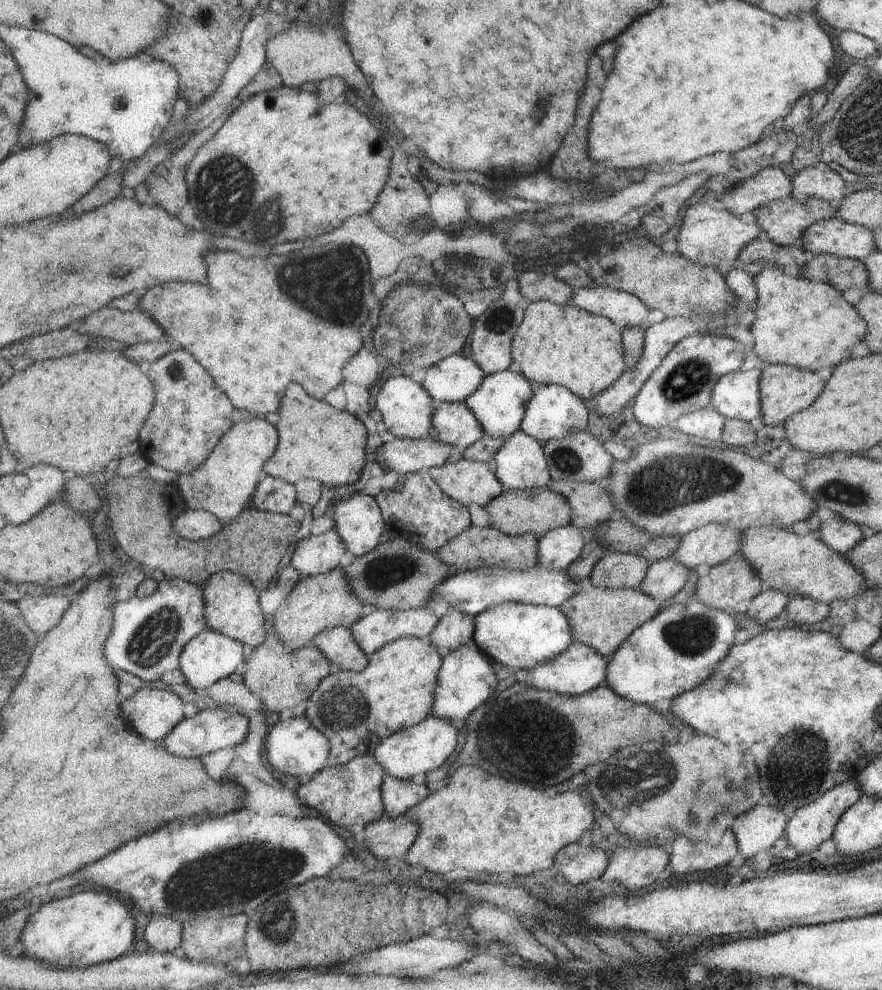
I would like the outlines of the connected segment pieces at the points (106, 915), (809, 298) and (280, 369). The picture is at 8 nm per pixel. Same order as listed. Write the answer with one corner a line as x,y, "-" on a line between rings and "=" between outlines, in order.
83,890
70,897
55,899
42,905
39,910
27,920
26,926
19,935
19,941
24,945
27,957
37,959
41,963
49,963
56,967
77,967
84,969
101,963
110,963
129,955
135,942
135,920
129,908
107,890
=
756,261
761,264
761,272
753,276
757,291
757,302
748,330
754,340
753,352
765,364
787,365
802,371
817,371
819,368
835,366
847,358
849,348
859,344
865,336
865,322
856,310
843,299
841,293
825,283
810,281
801,276
791,278
773,263
=
321,244
305,248
301,250
301,260
299,250
287,256
243,258
239,252
215,248
207,252
205,260
209,264
207,284
171,282
157,286
140,298
140,308
162,326
170,339
175,338
180,346
201,360
237,408
245,408
251,414
277,412
291,382
303,384
305,390
317,398
325,398
327,392
343,384
341,364
347,364
365,346
361,339
361,324
365,324
369,316
367,302
371,300
371,294
376,294
368,256
359,245

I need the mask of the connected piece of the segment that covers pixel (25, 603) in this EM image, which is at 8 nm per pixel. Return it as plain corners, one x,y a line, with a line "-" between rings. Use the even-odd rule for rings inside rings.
51,591
40,596
27,596
17,604
27,624
38,636
43,637
61,623
72,600

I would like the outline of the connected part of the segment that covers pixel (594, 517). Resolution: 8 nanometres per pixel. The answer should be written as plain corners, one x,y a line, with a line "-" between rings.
558,481
547,487
563,495
572,506
572,524
584,533
596,529
609,520
609,514
616,508
604,483

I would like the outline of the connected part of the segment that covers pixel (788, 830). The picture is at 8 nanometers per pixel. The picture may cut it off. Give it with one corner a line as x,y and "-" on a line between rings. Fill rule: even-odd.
855,780
845,781
843,784
825,791
817,801
813,801
804,807
799,807
786,820
784,828
785,840
790,845
786,850
795,850
799,854
815,850
823,840
830,838
834,824
839,820
842,812
855,804
860,796

